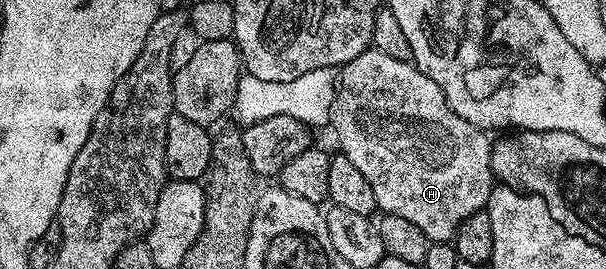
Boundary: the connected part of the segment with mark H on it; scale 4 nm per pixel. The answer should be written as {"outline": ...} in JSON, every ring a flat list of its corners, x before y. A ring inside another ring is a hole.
{"outline":[[370,49,359,53,359,57,355,57,355,61,340,68,337,96,333,102,331,116,332,127,334,133,337,134,337,143,341,146,338,147,340,154,345,155,347,161,352,161,361,170,363,177,367,177,372,191,375,192,378,208,386,215,398,215,405,218,406,221,411,221,418,229,423,229,423,233,432,242,450,242,456,235,459,225,463,225,463,221,467,221,467,217,471,217,471,213,479,213,488,208,489,198,495,186,493,166,491,165,493,143,490,136,480,127,471,125,471,121,463,121,463,117,459,117,459,113,455,113,455,109,451,109,451,105,447,105,447,97,443,97,443,89,439,89,439,85,435,85,435,81,431,81,431,77,424,75,412,62,404,63,403,60,396,59,395,56,388,55,385,51]]}

